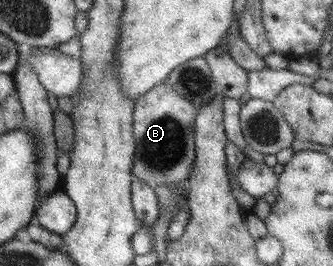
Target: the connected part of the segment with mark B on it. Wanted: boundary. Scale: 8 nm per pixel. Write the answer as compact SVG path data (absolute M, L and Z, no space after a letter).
M167 80L135 101L132 169L135 178L146 181L153 189L161 184L187 183L196 160L194 120L198 111L191 100L175 93Z

